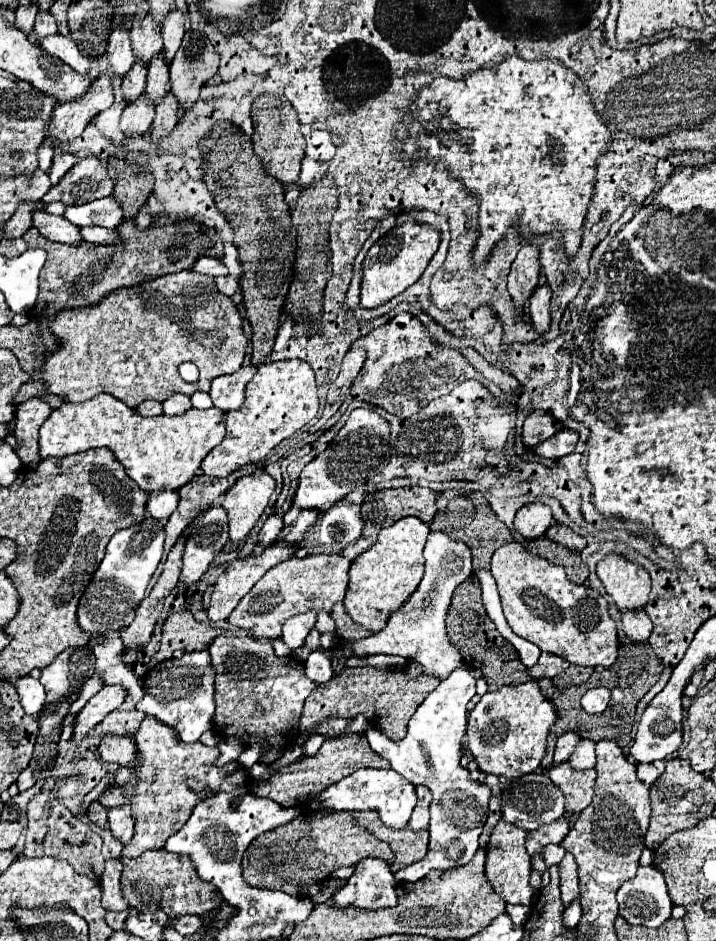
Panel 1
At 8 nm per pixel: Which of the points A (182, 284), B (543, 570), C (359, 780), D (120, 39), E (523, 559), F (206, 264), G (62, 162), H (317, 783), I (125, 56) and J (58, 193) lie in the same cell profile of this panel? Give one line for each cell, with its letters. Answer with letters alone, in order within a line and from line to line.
A
B E
C
D I
F
G
H
J

